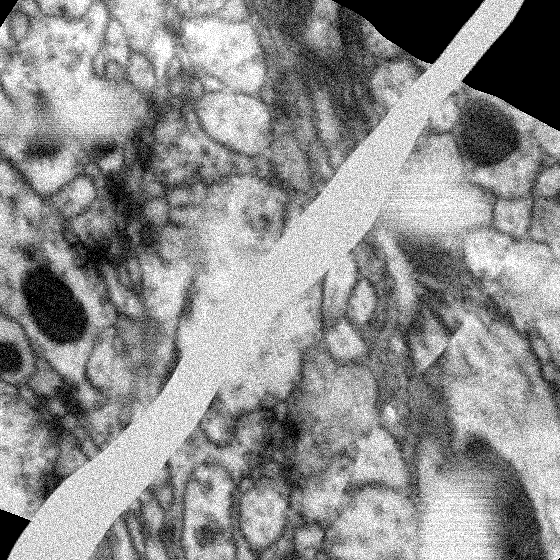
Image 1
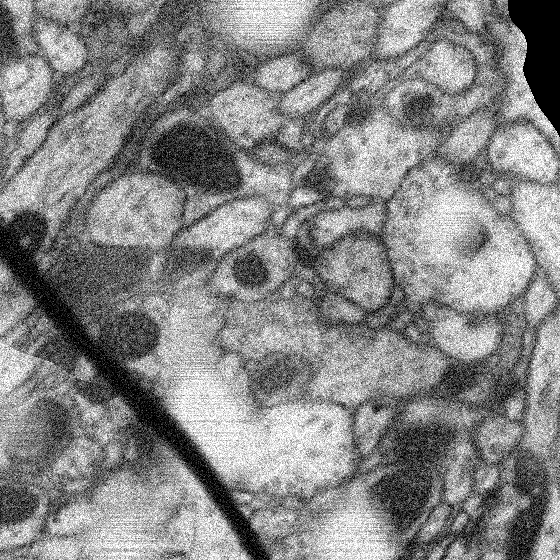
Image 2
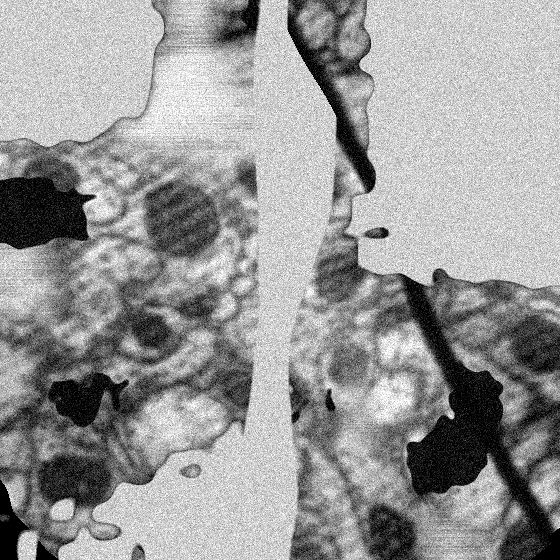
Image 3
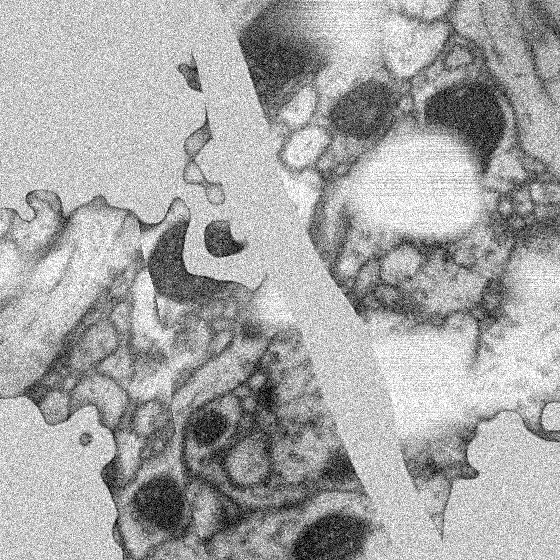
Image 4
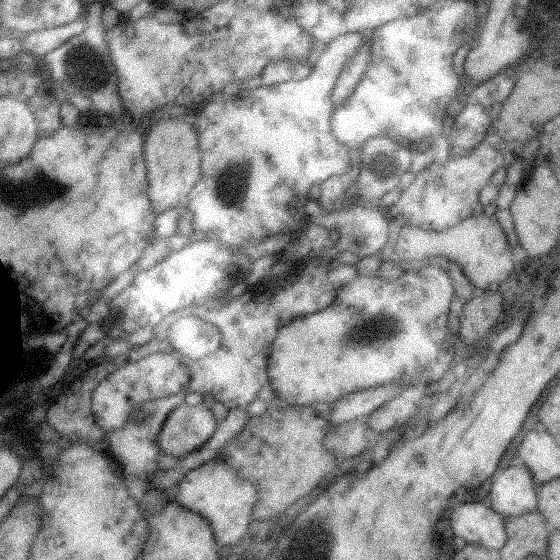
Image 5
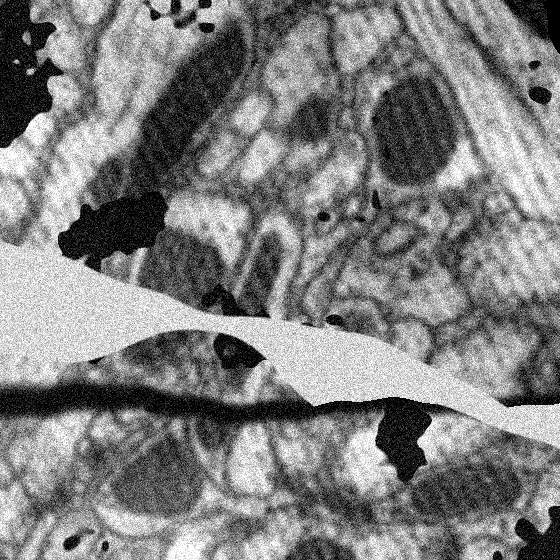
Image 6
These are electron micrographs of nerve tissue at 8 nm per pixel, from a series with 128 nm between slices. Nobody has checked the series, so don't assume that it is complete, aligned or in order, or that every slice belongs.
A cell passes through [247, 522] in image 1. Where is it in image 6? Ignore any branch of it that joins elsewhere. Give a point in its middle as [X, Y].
[344, 172]

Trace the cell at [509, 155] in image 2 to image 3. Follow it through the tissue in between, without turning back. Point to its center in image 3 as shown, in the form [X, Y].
[545, 488]

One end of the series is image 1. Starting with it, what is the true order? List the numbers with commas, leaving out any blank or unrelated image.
1, 5, 4, 6, 3, 2

